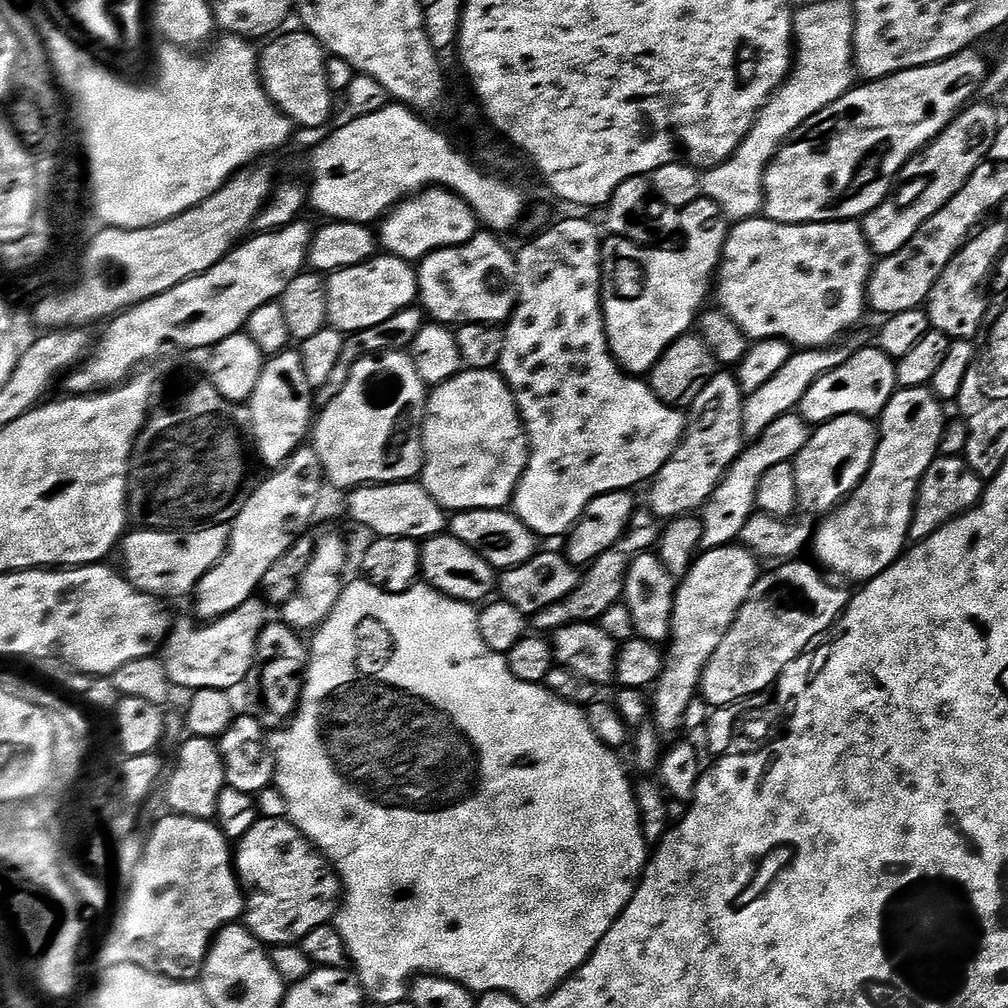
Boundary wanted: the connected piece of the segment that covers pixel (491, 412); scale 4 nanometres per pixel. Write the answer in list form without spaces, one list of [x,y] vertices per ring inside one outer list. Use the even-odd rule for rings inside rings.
[[[468,368],[431,389],[424,418],[424,470],[426,491],[449,513],[466,510],[507,509],[528,465],[528,436],[512,391],[499,371]]]

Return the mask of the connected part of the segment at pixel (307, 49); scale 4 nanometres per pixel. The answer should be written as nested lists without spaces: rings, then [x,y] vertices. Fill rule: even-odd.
[[[285,31],[269,39],[265,43],[269,44],[265,46],[264,52],[262,48],[259,53],[258,71],[268,97],[293,125],[320,128],[332,116],[334,98],[334,91],[327,84],[326,53],[308,31],[299,31]]]

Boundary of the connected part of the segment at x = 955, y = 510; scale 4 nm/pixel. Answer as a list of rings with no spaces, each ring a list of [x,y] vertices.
[[[937,455],[920,479],[916,491],[916,504],[912,508],[912,525],[908,531],[909,541],[919,542],[930,538],[942,526],[956,520],[964,512],[975,508],[984,497],[986,484],[968,465],[963,456]]]

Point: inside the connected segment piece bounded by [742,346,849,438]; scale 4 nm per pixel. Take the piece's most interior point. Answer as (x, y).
(783, 393)

